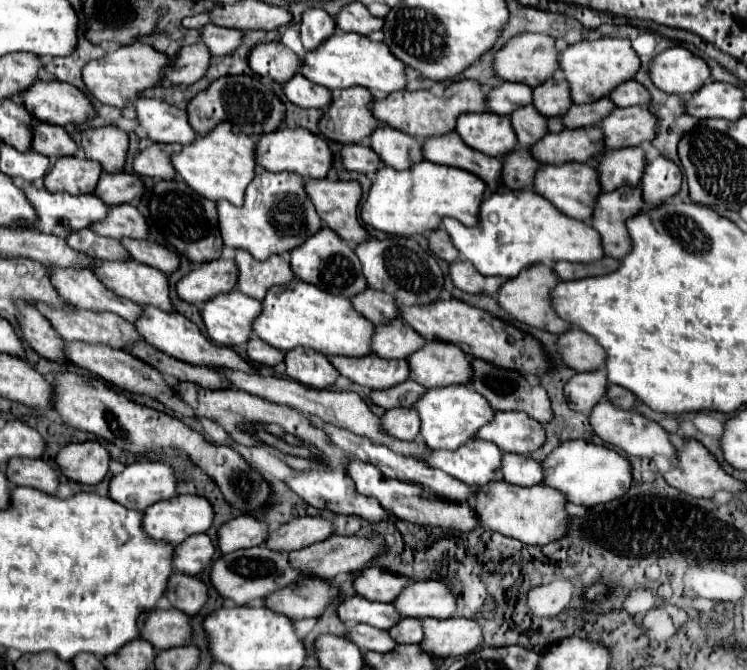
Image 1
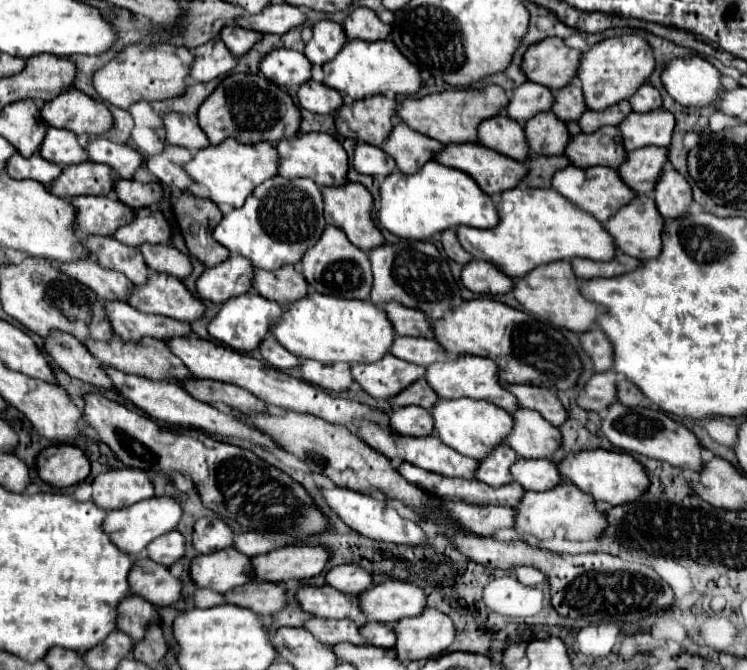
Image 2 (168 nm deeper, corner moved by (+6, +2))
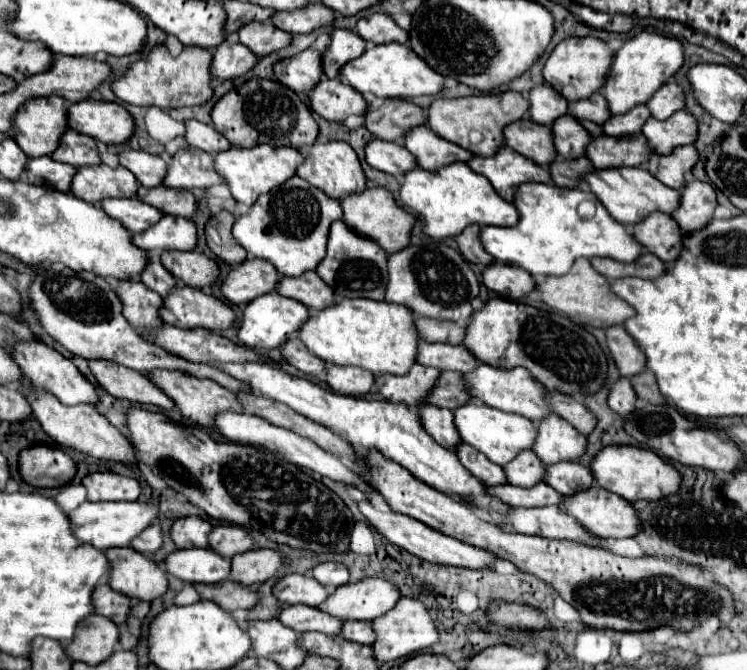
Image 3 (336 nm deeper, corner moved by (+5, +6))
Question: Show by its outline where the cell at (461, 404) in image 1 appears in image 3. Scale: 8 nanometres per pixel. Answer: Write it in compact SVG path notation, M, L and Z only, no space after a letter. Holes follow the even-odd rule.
M467 403L455 411L455 425L465 443L475 447L483 455L487 455L487 459L491 459L501 467L507 465L509 459L515 459L519 451L531 449L537 439L537 425L531 419L515 413L503 413L495 407L477 405L477 403Z

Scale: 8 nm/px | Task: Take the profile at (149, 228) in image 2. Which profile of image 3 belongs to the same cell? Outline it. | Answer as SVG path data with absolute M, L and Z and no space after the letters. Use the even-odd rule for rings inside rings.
M165 215L147 231L133 235L133 243L145 251L191 251L197 247L197 227L191 219Z

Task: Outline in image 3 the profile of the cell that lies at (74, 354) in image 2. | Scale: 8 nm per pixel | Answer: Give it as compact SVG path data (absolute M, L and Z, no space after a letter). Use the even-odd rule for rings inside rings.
M89 361L89 367L99 381L99 385L109 391L117 399L127 399L133 403L151 403L161 409L175 409L175 403L163 395L163 391L155 389L147 375L137 373L129 367L121 367L109 361Z

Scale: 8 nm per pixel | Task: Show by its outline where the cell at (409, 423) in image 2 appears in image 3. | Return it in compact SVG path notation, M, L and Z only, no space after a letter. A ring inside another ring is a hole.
M425 405L425 407L419 407L419 413L423 419L423 427L439 445L447 449L455 449L455 443L461 443L459 431L455 431L453 413L449 409Z

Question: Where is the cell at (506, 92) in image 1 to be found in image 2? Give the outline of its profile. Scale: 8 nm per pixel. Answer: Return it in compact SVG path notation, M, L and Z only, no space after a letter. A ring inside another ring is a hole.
M526 81L512 91L512 97L510 97L508 105L504 107L504 111L514 121L524 123L526 119L534 117L536 113L548 111L552 101L554 101L554 97L552 97L552 91L548 87Z

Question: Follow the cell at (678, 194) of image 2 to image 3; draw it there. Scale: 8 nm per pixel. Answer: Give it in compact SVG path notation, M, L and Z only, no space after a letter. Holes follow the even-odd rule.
M689 181L683 189L681 205L673 213L673 219L685 233L699 231L713 219L713 211L717 207L717 193L711 183Z

